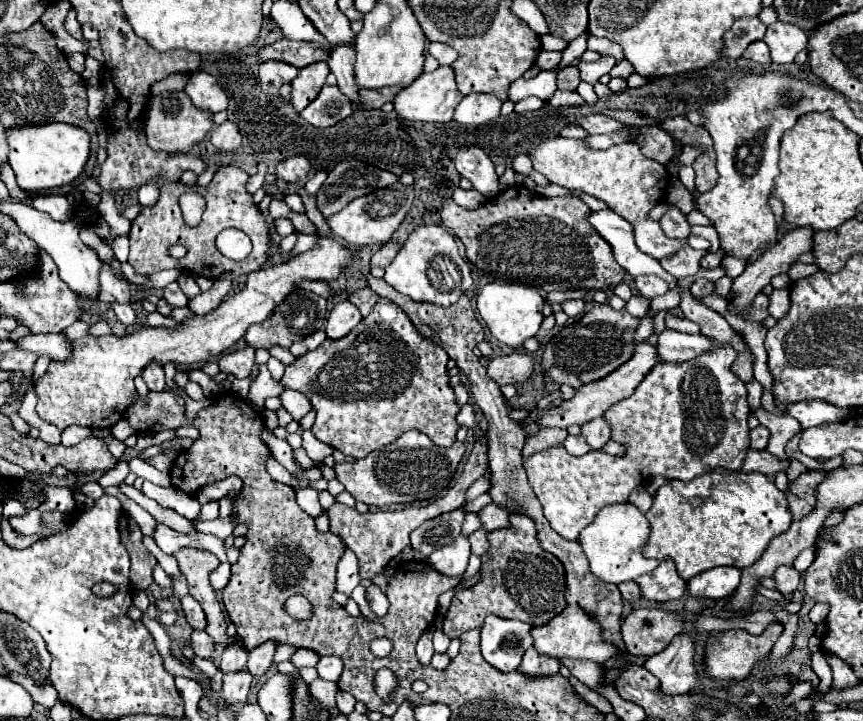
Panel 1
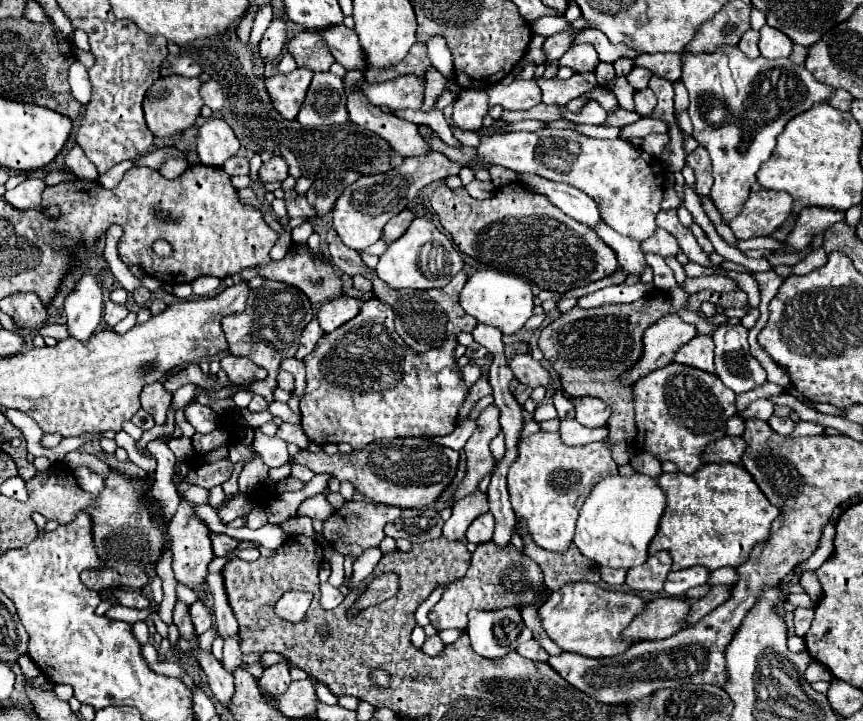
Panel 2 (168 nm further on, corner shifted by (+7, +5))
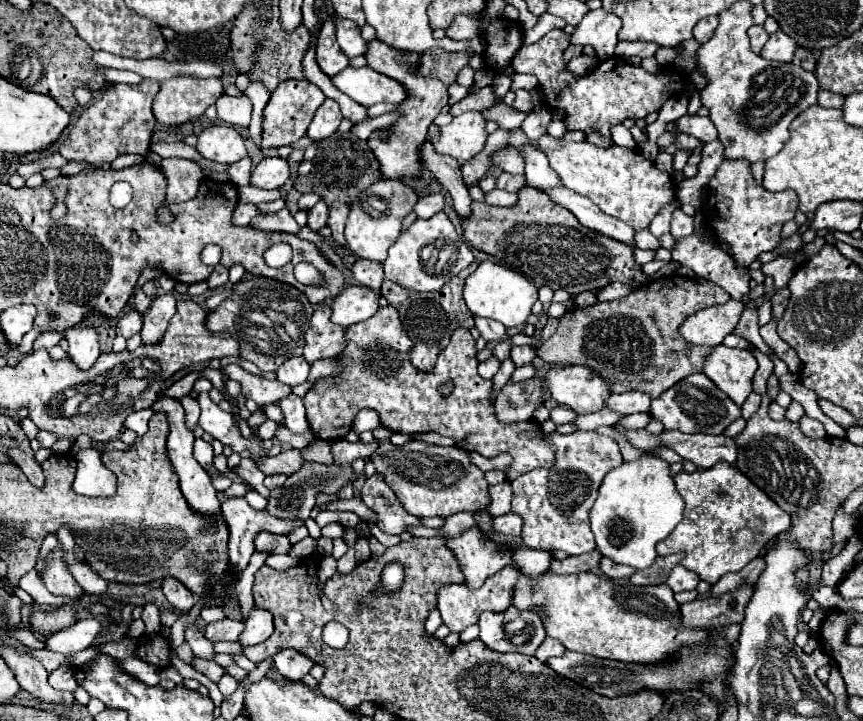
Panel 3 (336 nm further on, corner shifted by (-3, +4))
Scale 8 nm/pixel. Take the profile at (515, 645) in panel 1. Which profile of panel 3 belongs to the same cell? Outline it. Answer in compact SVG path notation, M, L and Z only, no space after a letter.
M510 607L502 613L484 611L478 621L480 639L494 651L516 651L534 655L546 639L542 619L532 611Z

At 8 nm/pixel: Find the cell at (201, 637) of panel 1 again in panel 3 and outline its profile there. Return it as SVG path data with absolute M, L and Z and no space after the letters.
M164 577L162 579L162 593L166 595L166 599L168 599L168 603L174 607L174 609L178 609L180 613L186 613L188 609L192 609L192 605L198 601L198 597L192 593L192 591L188 591L178 579L174 579L174 577Z

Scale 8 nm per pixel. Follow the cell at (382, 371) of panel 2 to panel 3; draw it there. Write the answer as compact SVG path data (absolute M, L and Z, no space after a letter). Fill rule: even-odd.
M388 305L362 323L346 329L346 349L338 357L344 363L344 373L318 379L316 387L304 397L306 417L316 437L326 441L340 441L352 429L352 421L360 409L376 409L380 423L396 433L428 433L436 431L456 441L456 447L472 453L480 453L494 459L500 453L512 457L510 467L504 469L508 481L520 477L538 467L554 465L554 449L546 441L546 433L536 421L500 423L492 405L492 381L478 375L476 339L468 329L456 329L450 335L450 343L440 351L436 367L428 373L416 369L410 363L412 341L408 339L398 311ZM446 381L454 381L456 387L450 397L442 397L438 387Z

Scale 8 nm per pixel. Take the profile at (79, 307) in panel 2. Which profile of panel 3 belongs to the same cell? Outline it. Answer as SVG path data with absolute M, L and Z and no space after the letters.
M72 327L66 333L66 339L70 343L68 347L68 359L78 365L78 369L86 371L94 365L94 361L100 357L100 345L98 335L92 327Z

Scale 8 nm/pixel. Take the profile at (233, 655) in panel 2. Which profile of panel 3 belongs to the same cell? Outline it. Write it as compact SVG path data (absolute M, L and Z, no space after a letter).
M254 607L244 621L246 629L240 635L240 645L242 647L252 647L252 645L258 645L258 643L266 641L274 631L274 621L272 619L274 617L272 617L270 611L266 611L262 607Z

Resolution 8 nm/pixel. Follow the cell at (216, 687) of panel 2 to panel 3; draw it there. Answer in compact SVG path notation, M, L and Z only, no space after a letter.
M186 625L186 641L188 641L188 645L192 647L192 651L194 651L196 657L204 657L204 659L212 659L212 657L214 657L214 651L212 651L214 643L208 641L208 639L198 631L196 625Z

